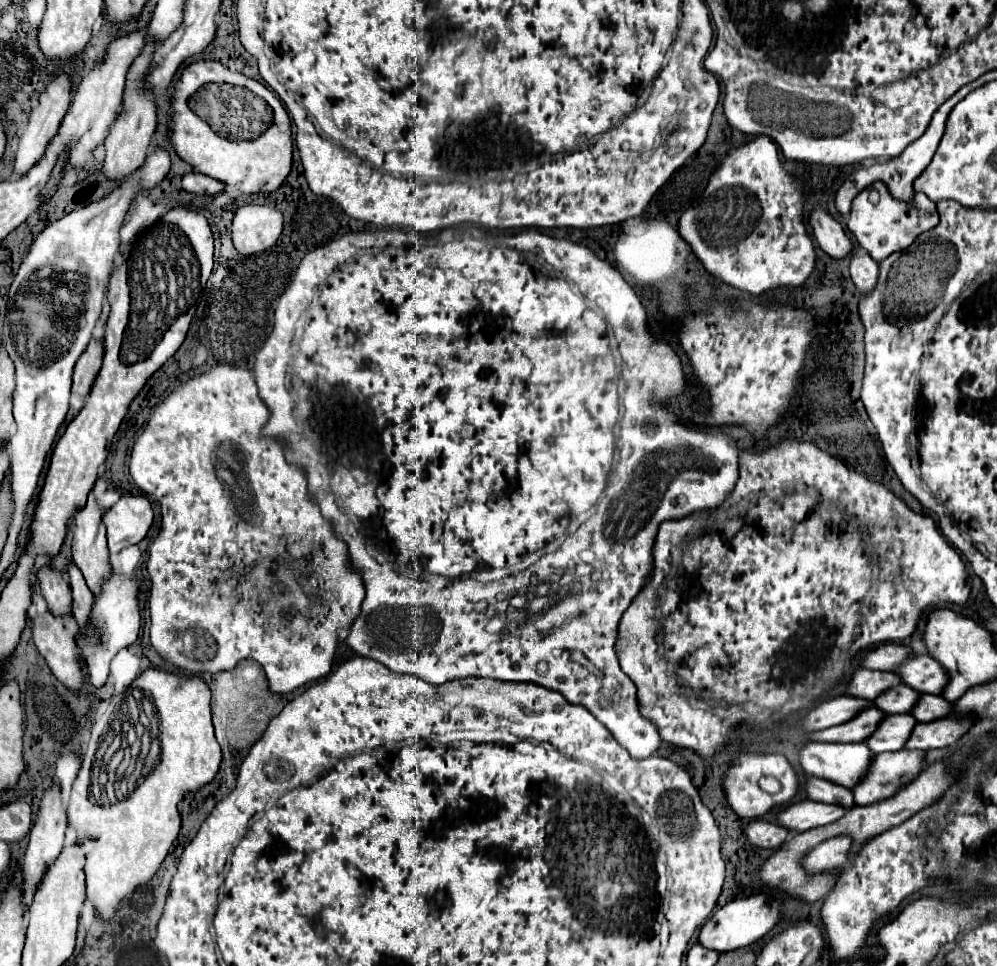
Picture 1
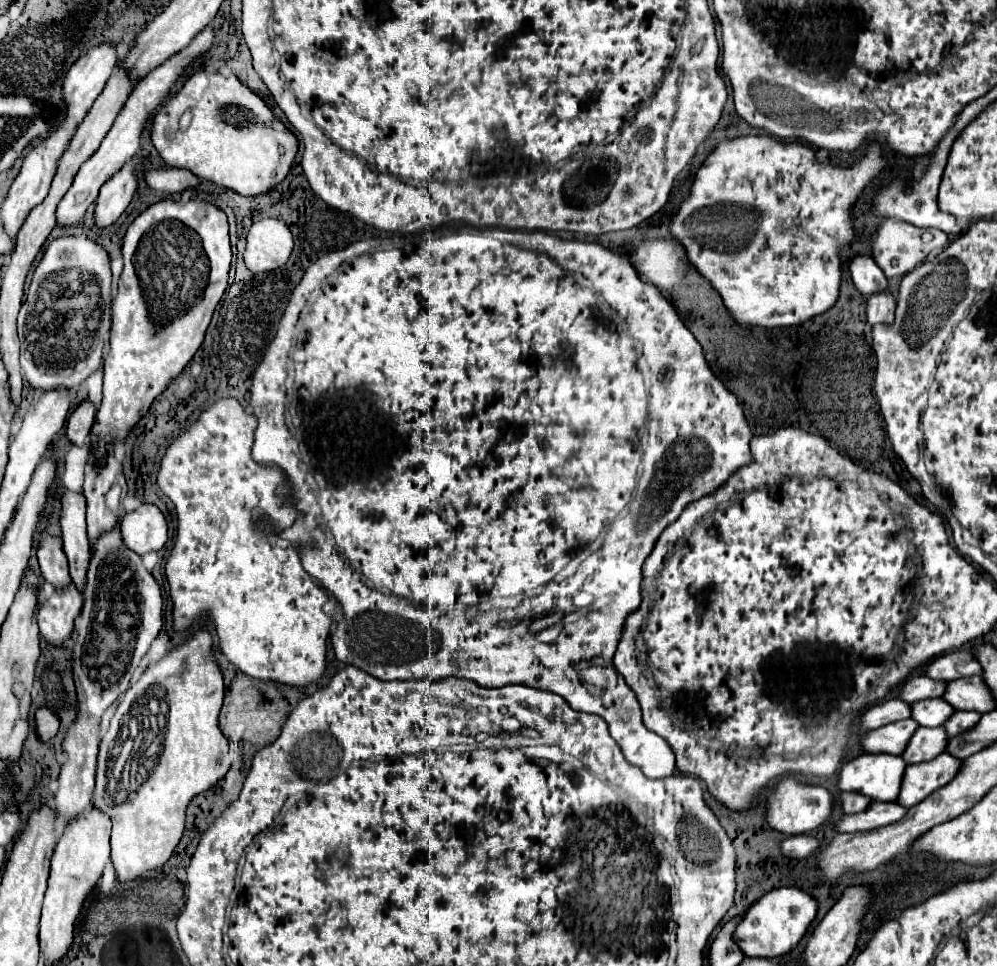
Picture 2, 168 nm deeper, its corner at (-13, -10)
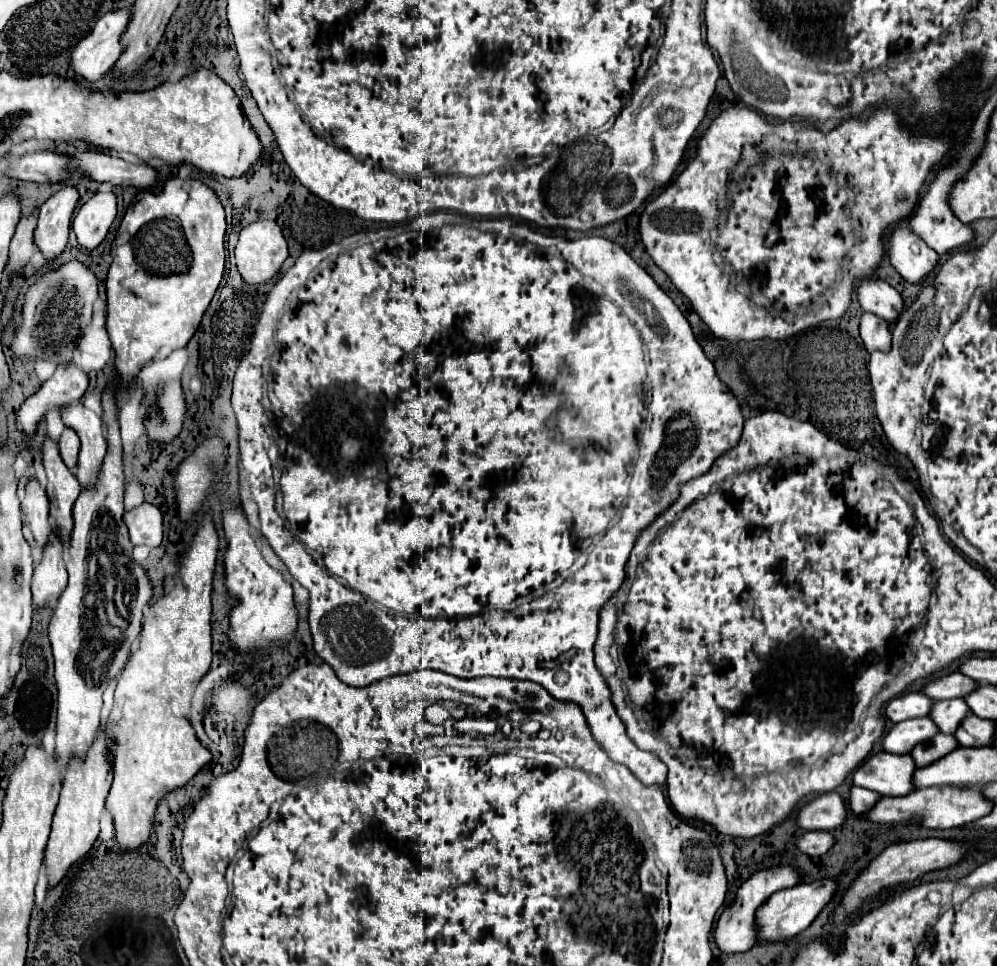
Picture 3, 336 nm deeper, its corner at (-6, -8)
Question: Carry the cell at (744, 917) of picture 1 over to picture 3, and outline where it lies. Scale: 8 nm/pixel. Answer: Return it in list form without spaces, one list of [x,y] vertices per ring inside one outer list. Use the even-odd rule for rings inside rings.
[[[818,879],[812,883],[800,883],[792,889],[782,889],[778,893],[774,893],[760,909],[758,909],[758,937],[762,941],[784,941],[788,937],[798,935],[800,931],[804,931],[814,919],[816,915],[830,903],[830,899],[836,893],[838,883],[834,879]]]

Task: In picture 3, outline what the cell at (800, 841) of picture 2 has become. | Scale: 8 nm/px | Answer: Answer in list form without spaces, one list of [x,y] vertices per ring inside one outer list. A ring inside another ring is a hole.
[[[808,831],[798,839],[798,849],[810,857],[820,857],[834,847],[836,839],[828,831]]]

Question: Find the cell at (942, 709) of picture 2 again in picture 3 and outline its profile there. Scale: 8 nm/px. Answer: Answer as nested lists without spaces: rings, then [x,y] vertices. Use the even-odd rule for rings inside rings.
[[[964,699],[936,701],[934,703],[934,713],[930,713],[930,717],[938,723],[942,733],[954,733],[968,715],[972,715],[972,711],[964,703]]]

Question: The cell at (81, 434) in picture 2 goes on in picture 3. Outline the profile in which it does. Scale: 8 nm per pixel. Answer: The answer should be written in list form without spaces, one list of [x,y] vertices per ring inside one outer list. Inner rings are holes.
[[[68,427],[62,431],[60,435],[60,455],[62,455],[62,461],[68,469],[74,469],[76,463],[78,463],[78,451],[80,451],[80,439],[76,435],[76,431],[70,431]]]

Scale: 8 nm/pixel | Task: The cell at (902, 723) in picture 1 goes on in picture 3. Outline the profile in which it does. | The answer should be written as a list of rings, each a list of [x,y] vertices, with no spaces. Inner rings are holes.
[[[938,733],[938,737],[934,737],[930,743],[922,745],[922,747],[916,747],[912,751],[912,757],[916,761],[916,767],[928,767],[934,761],[942,759],[944,755],[948,755],[950,751],[954,751],[956,747],[960,747],[960,745],[958,745],[958,741],[956,741],[954,735]]]

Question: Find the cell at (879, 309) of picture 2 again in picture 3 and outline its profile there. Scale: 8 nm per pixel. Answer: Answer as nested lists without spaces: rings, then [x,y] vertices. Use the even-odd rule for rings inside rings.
[[[864,313],[860,319],[860,337],[864,341],[864,347],[868,353],[874,351],[882,351],[888,353],[890,351],[890,343],[892,343],[892,335],[890,335],[890,325],[882,319],[878,319],[876,315]]]

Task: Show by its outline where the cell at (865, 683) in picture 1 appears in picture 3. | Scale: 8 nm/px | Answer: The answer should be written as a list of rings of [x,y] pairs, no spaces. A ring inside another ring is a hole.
[[[956,671],[956,673],[950,673],[946,677],[932,679],[930,683],[926,683],[926,687],[922,689],[922,693],[924,695],[930,695],[934,701],[940,701],[940,699],[966,697],[974,689],[978,689],[978,683],[974,679],[962,675],[960,671]]]

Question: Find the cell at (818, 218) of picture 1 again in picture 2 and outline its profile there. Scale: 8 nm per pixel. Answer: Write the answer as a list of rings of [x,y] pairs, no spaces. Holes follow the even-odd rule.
[[[855,255],[849,259],[849,271],[855,287],[863,297],[887,289],[887,277],[869,255]]]

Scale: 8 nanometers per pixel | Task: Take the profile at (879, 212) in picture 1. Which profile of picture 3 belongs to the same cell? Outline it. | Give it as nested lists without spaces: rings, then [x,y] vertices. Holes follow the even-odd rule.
[[[896,227],[888,237],[888,245],[892,267],[912,285],[922,283],[938,265],[938,253],[930,251],[930,247],[926,247],[910,229]]]

